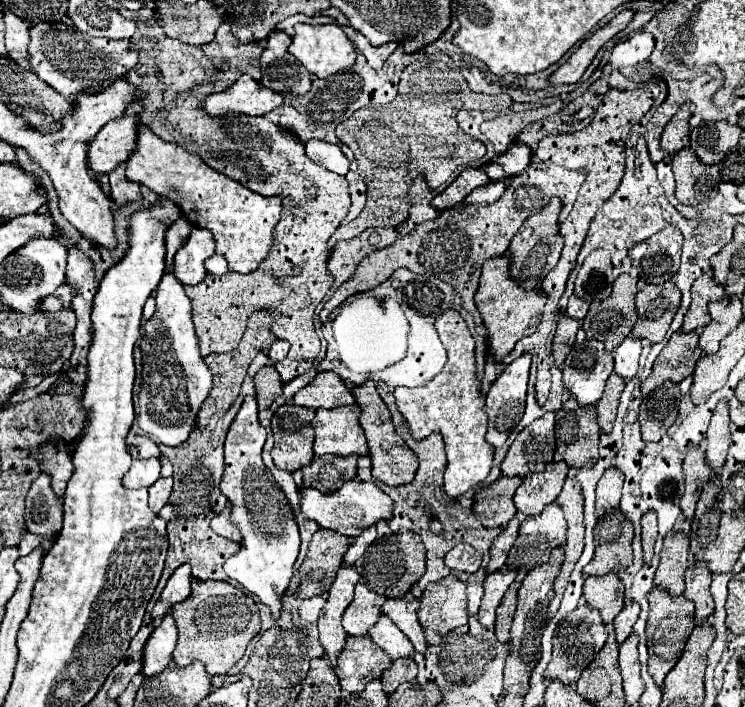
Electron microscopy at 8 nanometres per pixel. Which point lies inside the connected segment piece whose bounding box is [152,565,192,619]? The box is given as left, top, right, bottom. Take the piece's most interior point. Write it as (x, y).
(178, 587)

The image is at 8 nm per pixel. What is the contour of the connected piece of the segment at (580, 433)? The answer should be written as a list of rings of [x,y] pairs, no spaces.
[[[570,397],[560,411],[556,411],[556,455],[554,461],[566,461],[570,467],[588,467],[598,457],[600,427],[596,421],[594,405],[578,405],[576,397]]]

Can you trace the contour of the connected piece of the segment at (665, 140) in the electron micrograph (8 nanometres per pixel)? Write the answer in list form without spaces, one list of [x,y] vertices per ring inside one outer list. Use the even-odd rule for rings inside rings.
[[[684,103],[678,113],[668,121],[662,133],[662,149],[668,153],[676,153],[684,147],[688,147],[688,137],[690,137],[690,107]]]

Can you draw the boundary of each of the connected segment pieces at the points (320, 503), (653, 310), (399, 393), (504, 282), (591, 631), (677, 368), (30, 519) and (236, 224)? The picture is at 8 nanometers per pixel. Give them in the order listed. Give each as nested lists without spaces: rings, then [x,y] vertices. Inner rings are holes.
[[[358,479],[346,481],[336,493],[328,495],[304,487],[300,491],[300,499],[302,499],[302,513],[308,519],[314,519],[320,527],[338,531],[340,535],[346,537],[358,537],[364,529],[376,525],[378,521],[392,519],[392,499],[386,493],[382,493],[374,483],[362,483]]]
[[[672,281],[662,285],[646,285],[636,295],[638,321],[632,335],[638,339],[650,339],[650,343],[660,343],[680,307],[680,289]]]
[[[456,309],[444,311],[436,319],[436,331],[448,351],[448,361],[442,373],[432,379],[428,385],[408,389],[396,387],[396,407],[404,421],[408,423],[410,435],[414,441],[420,441],[432,433],[440,433],[446,443],[448,467],[444,473],[444,489],[448,497],[456,499],[468,489],[476,487],[486,479],[492,469],[494,447],[484,439],[488,415],[484,413],[484,395],[480,391],[480,381],[476,377],[476,359],[474,359],[474,337],[470,335],[466,321]]]
[[[500,255],[494,259],[488,259],[484,263],[482,269],[482,277],[480,277],[480,287],[476,291],[476,307],[482,313],[484,325],[488,327],[488,345],[490,351],[494,353],[494,357],[500,361],[504,357],[510,355],[510,351],[514,349],[514,345],[526,337],[532,335],[538,325],[540,325],[540,317],[544,313],[544,305],[546,305],[546,293],[542,289],[532,289],[526,291],[522,289],[522,285],[508,277],[508,269],[510,269],[510,257],[508,255]]]
[[[580,603],[572,613],[568,613],[554,631],[554,653],[552,661],[546,667],[546,679],[560,679],[564,685],[572,685],[578,681],[586,665],[600,653],[602,645],[606,643],[606,629],[600,613],[590,609],[588,603]]]
[[[696,331],[672,333],[670,343],[662,349],[658,359],[654,361],[652,373],[642,383],[642,393],[648,395],[654,387],[660,387],[666,379],[680,383],[684,377],[692,375],[696,361],[702,357],[702,349],[698,347],[698,339],[700,339],[700,335]]]
[[[40,473],[26,497],[26,525],[34,535],[56,537],[62,529],[62,503],[50,487],[50,477]]]
[[[140,125],[138,131],[138,147],[126,161],[128,179],[178,203],[182,217],[192,227],[208,229],[214,235],[216,253],[226,257],[230,271],[244,275],[256,271],[272,249],[274,227],[282,213],[282,199],[264,197],[246,189],[238,181],[210,169],[198,155],[162,141],[146,125]]]

